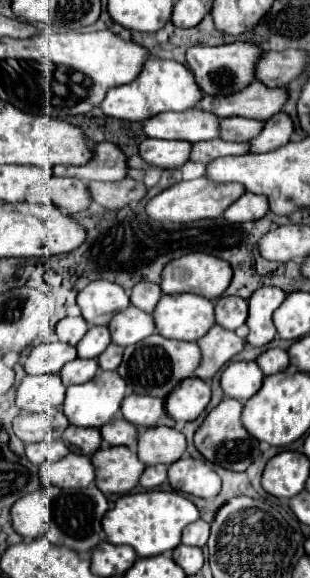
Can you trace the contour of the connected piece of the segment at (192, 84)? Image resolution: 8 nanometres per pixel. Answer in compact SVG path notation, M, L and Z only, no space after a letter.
M149 57L143 71L139 73L139 77L135 81L107 91L107 97L101 103L101 109L105 115L109 115L113 119L141 123L163 111L193 109L201 99L203 99L203 91L199 89L193 73L185 65L181 65L177 61L163 61L163 59Z

